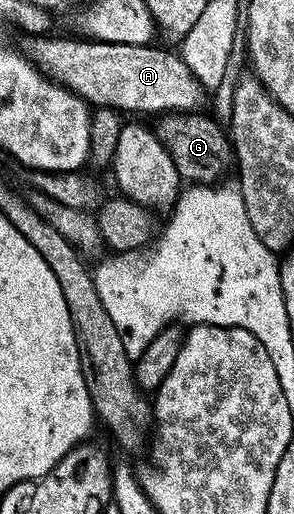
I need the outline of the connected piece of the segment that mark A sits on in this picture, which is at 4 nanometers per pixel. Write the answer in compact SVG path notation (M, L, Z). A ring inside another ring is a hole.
M88 37L77 39L37 39L33 43L33 64L49 78L62 83L94 108L113 107L120 113L142 111L160 116L178 111L196 112L203 88L187 69L176 50L164 51L158 45L98 43Z

